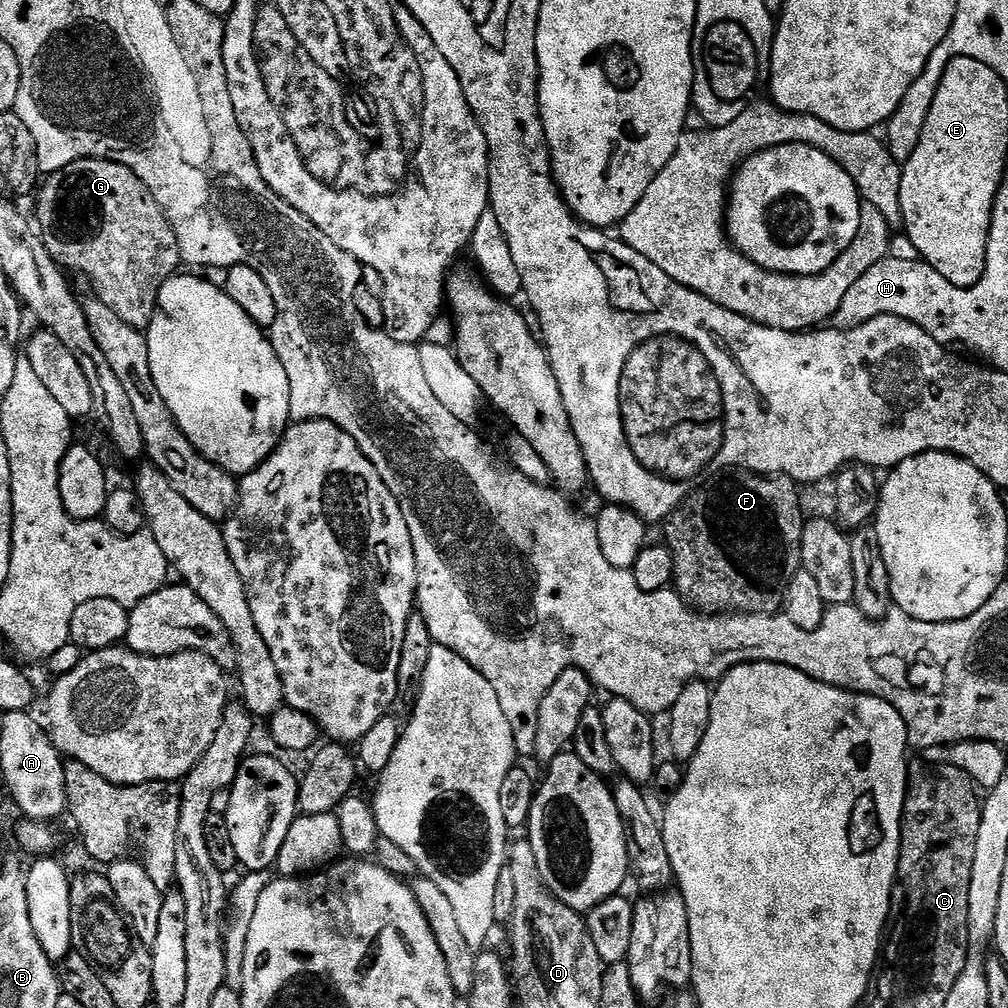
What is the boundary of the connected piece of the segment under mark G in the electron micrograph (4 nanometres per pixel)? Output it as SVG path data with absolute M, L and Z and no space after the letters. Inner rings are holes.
M79 160L51 173L39 185L35 200L35 227L57 264L69 273L85 276L96 291L93 292L95 299L110 306L122 322L141 330L147 329L153 312L157 311L156 299L162 286L177 275L179 268L176 267L182 264L178 238L150 190L146 190L143 182L126 166L109 160Z

